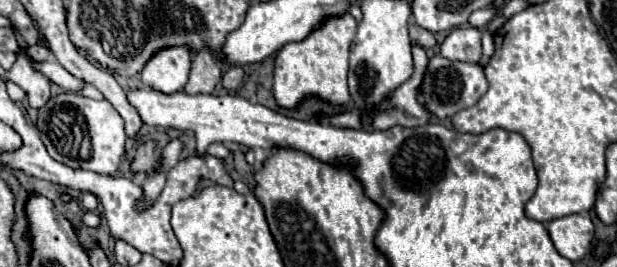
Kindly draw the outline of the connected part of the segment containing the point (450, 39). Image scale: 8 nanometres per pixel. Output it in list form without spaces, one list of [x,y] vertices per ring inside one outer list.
[[[473,26],[455,28],[439,46],[439,54],[447,60],[479,62],[481,58],[481,32]]]

